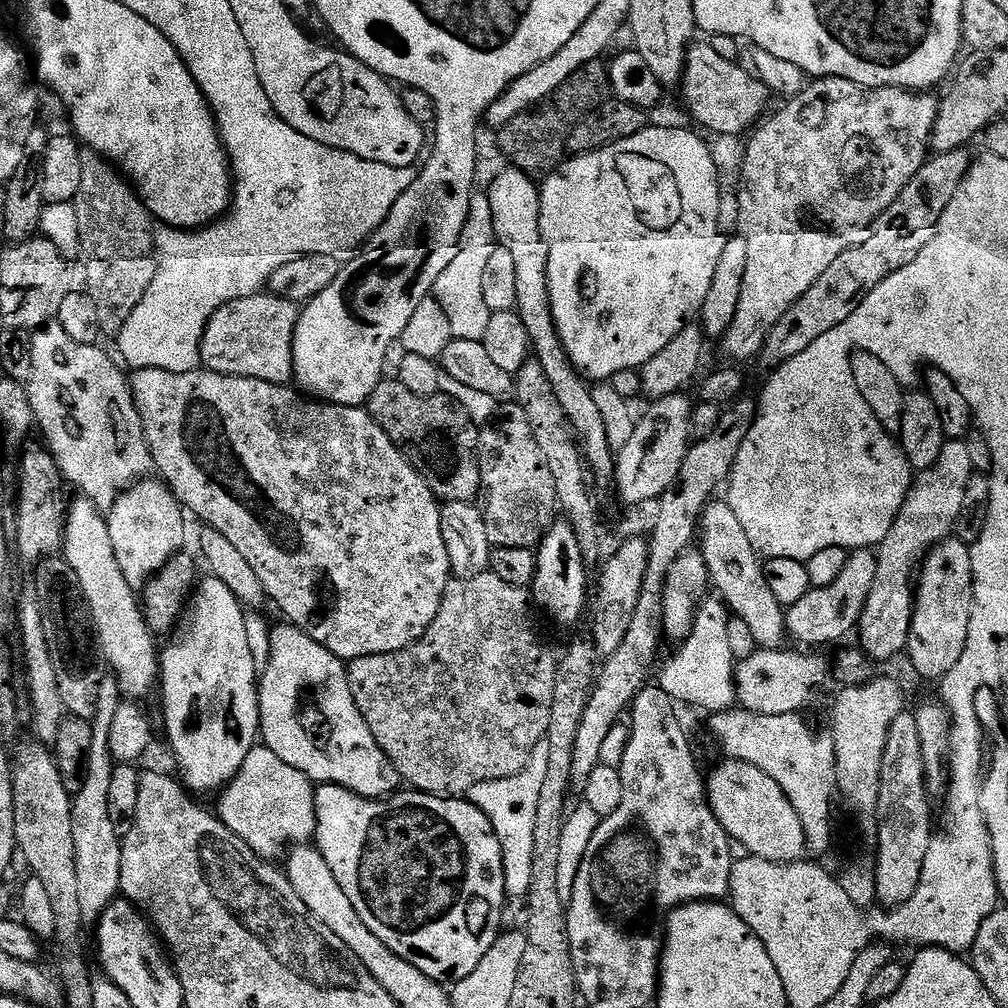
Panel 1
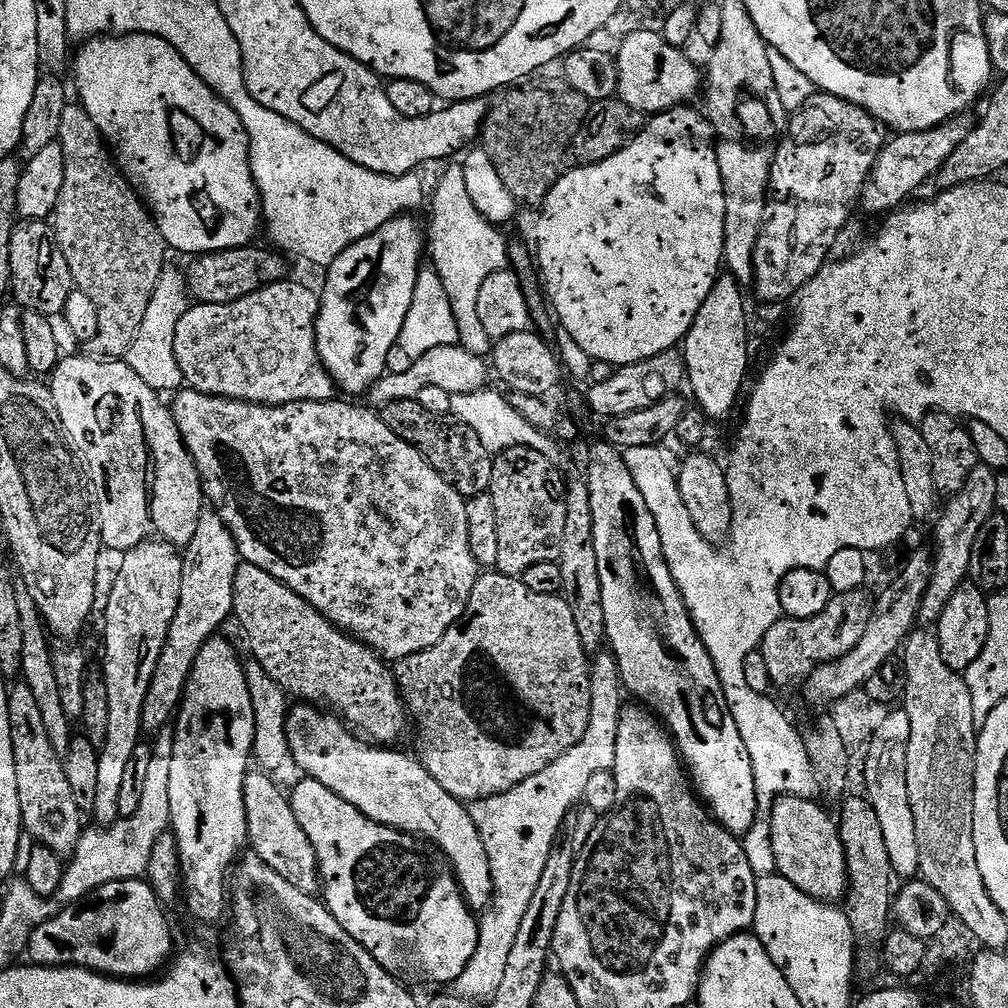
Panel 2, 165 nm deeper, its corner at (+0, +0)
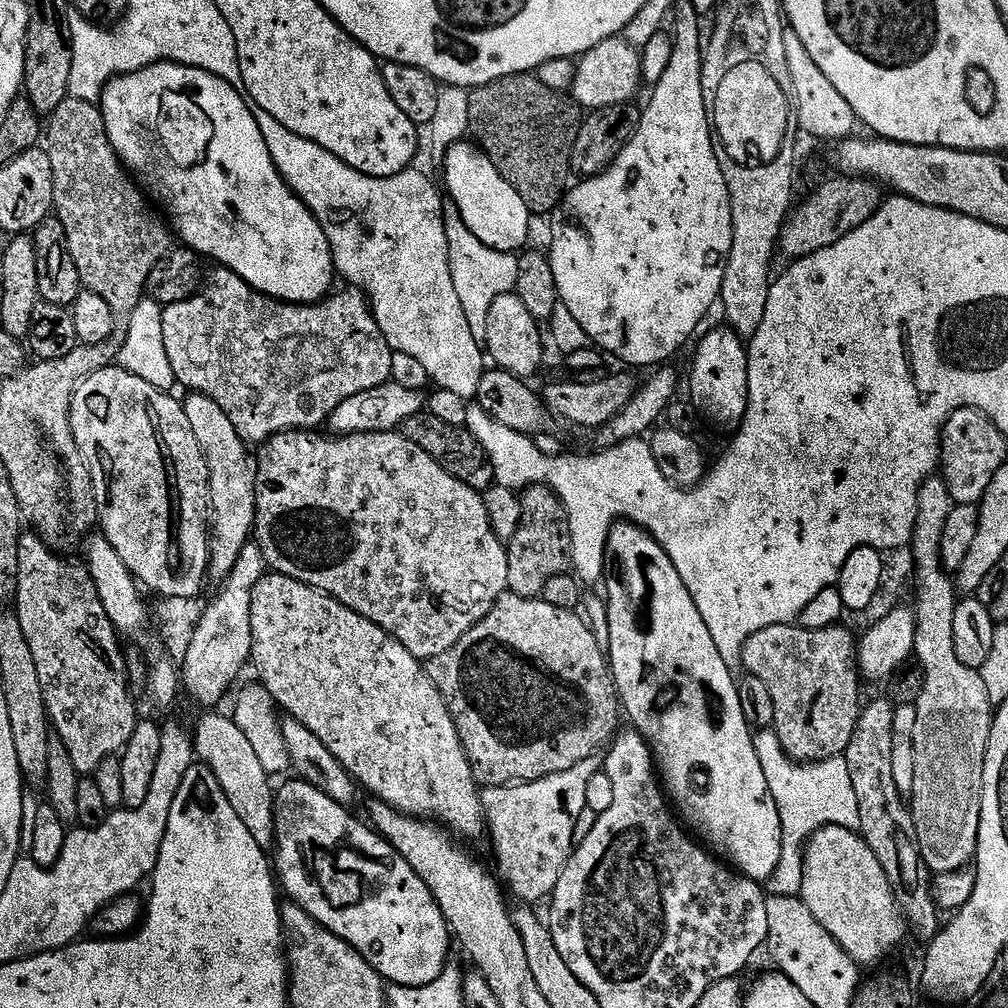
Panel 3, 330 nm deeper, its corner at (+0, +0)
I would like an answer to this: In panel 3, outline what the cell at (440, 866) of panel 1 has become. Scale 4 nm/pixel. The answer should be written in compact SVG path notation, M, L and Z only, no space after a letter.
M292 778L289 784L284 784L281 788L279 785L275 797L276 843L274 845L274 868L278 873L279 887L283 891L284 888L288 891L287 899L302 910L306 910L306 914L313 916L326 930L338 934L338 938L342 938L347 944L354 946L354 950L358 950L358 954L362 954L362 958L366 958L366 962L370 962L370 966L374 966L376 973L389 985L402 988L417 988L418 986L426 986L430 982L434 982L434 978L442 975L446 965L449 963L448 940L450 944L450 929L446 918L442 914L442 910L438 906L438 902L434 898L434 894L430 894L426 882L422 882L422 878L418 878L418 874L412 869L410 862L406 862L406 858L402 858L402 854L398 854L398 850L394 850L394 846L390 846L390 842L384 839L376 831L375 827L369 826L367 823L364 825L362 821L355 820L348 813L351 811L345 805L334 802L334 798L322 794L322 790L310 786L304 780Z

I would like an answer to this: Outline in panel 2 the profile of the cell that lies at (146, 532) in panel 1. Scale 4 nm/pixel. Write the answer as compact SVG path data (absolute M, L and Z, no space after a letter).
M163 538L145 540L123 553L120 569L116 572L116 581L108 592L108 605L104 608L104 669L102 675L106 682L106 694L110 694L110 719L106 725L106 742L98 762L98 795L91 815L95 823L107 826L121 819L118 810L118 793L122 791L122 781L126 766L130 763L130 754L142 742L142 706L150 690L150 678L154 678L154 666L162 655L162 646L166 646L166 634L170 634L170 622L174 622L174 613L178 611L178 598L182 598L182 570L184 557L177 545L169 544Z

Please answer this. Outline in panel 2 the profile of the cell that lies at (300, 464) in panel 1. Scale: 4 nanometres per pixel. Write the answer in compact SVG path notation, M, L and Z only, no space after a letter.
M190 387L177 391L174 399L176 401L170 404L172 417L182 434L186 450L192 455L207 503L220 515L222 522L226 522L230 534L234 534L234 542L243 563L258 566L258 570L266 570L266 574L290 586L294 594L306 598L306 602L310 602L310 606L314 606L314 610L318 610L318 614L322 614L335 628L341 628L354 639L361 640L388 662L401 660L434 646L444 637L446 630L450 630L450 626L460 621L474 590L474 582L482 575L482 569L470 550L470 526L466 526L468 500L457 488L448 485L446 478L442 478L442 474L430 466L428 459L418 449L398 438L398 434L386 426L379 411L371 407L359 408L356 405L359 403L344 398L322 402L251 404L225 396L207 396L205 392Z

